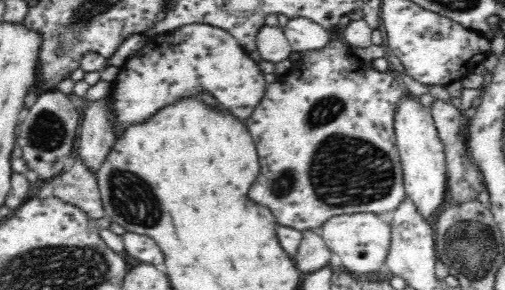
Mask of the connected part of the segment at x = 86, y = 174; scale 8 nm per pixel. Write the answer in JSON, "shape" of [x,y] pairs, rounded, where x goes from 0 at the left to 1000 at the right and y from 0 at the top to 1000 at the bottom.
{"shape":[[[156,534],[145,538],[135,583],[123,597],[123,628],[107,652],[107,672],[156,714],[188,766],[208,745],[192,600],[168,569]]]}

